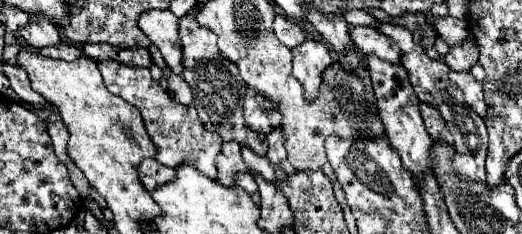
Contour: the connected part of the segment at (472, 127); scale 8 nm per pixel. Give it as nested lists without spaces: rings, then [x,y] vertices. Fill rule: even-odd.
[[[383,22],[383,24],[379,24],[379,30],[399,44],[401,64],[407,68],[411,84],[413,84],[419,100],[433,104],[443,114],[447,128],[451,130],[451,134],[455,138],[453,166],[459,172],[459,176],[463,180],[483,182],[485,180],[485,156],[487,156],[487,128],[485,128],[483,118],[477,116],[475,112],[471,112],[471,108],[467,108],[467,102],[463,100],[463,92],[459,92],[459,88],[455,88],[455,84],[451,84],[451,80],[449,80],[451,68],[443,60],[429,58],[425,48],[413,40],[413,34],[405,26]]]

